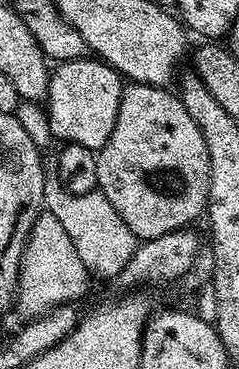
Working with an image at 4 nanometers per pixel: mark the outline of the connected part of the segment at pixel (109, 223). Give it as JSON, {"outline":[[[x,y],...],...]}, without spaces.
{"outline":[[[47,152],[43,162],[45,210],[54,215],[58,223],[70,235],[71,242],[77,248],[78,255],[81,256],[82,263],[88,269],[89,274],[114,279],[132,258],[138,239],[122,221],[118,211],[114,210],[110,201],[98,189],[82,195],[73,195],[72,192],[66,191],[58,175],[57,152]]]}

